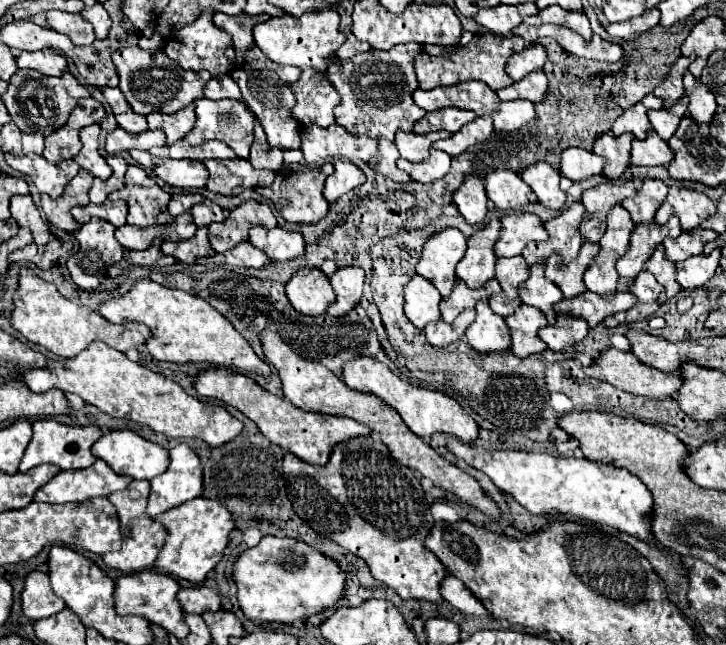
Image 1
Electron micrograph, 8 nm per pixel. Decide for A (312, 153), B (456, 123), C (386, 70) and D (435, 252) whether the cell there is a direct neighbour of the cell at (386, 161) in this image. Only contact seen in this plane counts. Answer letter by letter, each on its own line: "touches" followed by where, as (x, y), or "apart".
A: touches (377, 151)
B: apart
C: touches (385, 139)
D: apart

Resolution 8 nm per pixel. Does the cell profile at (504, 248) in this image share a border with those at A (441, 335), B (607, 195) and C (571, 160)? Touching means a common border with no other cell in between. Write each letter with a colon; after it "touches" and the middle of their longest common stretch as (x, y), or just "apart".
A: apart
B: apart
C: apart

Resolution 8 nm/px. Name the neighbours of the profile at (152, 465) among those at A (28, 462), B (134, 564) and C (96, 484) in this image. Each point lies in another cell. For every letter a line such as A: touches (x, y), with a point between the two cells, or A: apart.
A: touches (93, 445)
B: touches (139, 479)
C: touches (113, 469)

